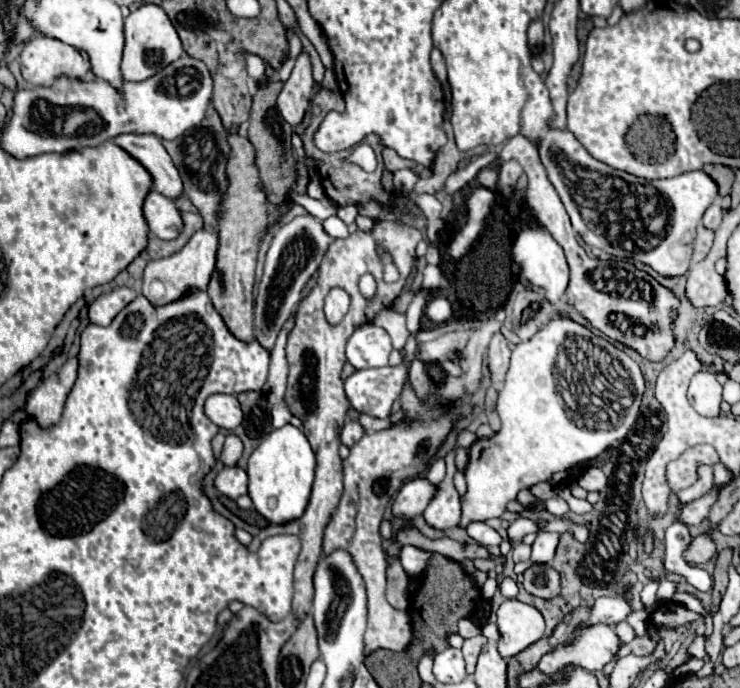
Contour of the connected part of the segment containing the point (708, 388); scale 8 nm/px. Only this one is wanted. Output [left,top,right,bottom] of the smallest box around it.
[688,371,722,417]

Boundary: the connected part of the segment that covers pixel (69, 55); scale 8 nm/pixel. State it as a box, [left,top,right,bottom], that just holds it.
[22,37,88,85]

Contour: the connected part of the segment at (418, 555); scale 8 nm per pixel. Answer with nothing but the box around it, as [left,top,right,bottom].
[400,545,432,575]

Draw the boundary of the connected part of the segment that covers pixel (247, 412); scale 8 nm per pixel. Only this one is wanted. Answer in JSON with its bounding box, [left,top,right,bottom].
[238,391,272,437]

